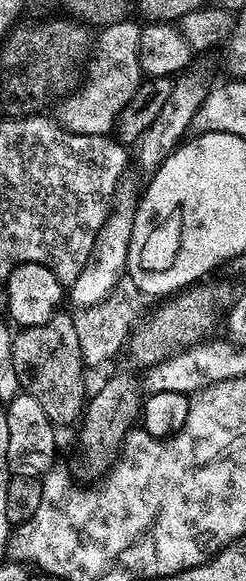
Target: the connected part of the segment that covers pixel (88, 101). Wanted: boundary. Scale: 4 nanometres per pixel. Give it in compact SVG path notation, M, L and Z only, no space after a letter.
M129 18L99 29L100 38L98 40L96 38L94 42L94 58L96 54L97 64L108 72L94 72L90 76L87 75L86 81L77 93L79 96L76 106L64 109L62 116L58 118L59 123L65 128L91 136L107 136L115 129L116 119L122 114L126 102L134 98L134 90L138 90L142 79L138 54L141 25L135 24L134 20Z

